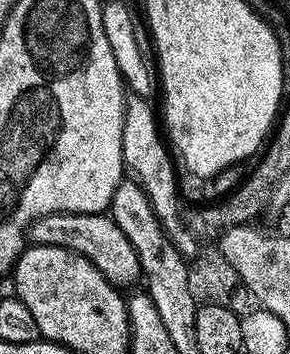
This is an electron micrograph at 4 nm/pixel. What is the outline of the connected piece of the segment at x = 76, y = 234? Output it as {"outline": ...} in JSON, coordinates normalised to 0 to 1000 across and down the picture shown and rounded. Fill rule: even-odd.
{"outline":[[[176,602],[107,630],[86,661],[110,692],[217,698],[293,723],[400,814],[428,814],[424,808],[476,799],[490,777],[469,706],[445,689],[441,669],[417,655],[379,607],[359,602]]]}

